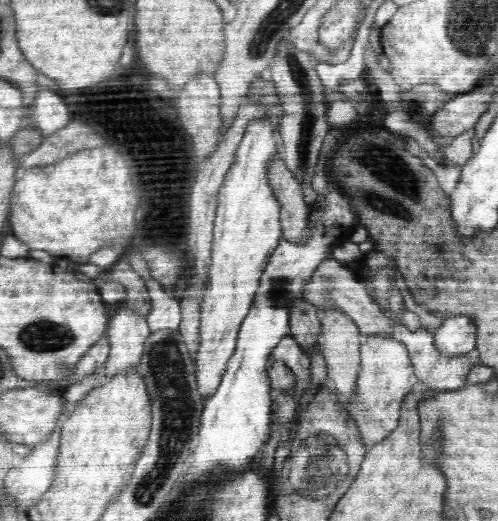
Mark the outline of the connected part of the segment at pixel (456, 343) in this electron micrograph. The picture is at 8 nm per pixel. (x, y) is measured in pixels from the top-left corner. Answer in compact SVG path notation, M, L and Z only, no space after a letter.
M451 317L443 320L440 327L434 330L434 346L438 349L439 353L446 355L447 357L455 357L455 355L463 355L463 353L469 353L475 349L475 325L471 323L469 317Z

